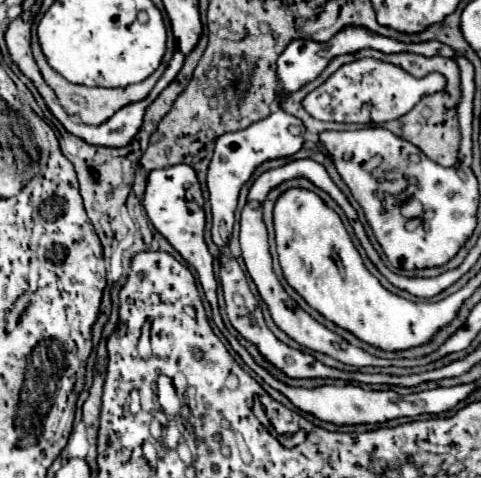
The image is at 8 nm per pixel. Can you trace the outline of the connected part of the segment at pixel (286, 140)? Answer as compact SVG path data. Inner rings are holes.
M278 109L270 117L252 123L250 127L234 133L226 133L216 141L214 155L210 161L206 173L206 185L210 193L210 207L212 207L212 239L216 245L228 245L228 237L232 233L234 225L234 211L236 211L236 199L242 189L242 185L250 179L254 169L270 159L280 159L280 157L292 157L294 153L300 151L304 143L304 125L300 119L292 119L286 111Z

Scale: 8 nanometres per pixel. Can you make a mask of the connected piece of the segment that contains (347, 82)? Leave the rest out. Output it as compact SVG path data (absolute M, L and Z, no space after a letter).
M358 59L354 63L342 65L334 75L330 75L318 89L306 95L304 109L320 121L340 121L340 123L386 123L406 115L422 97L444 91L446 77L442 73L428 73L422 79L412 77L400 67L380 63L376 59Z

